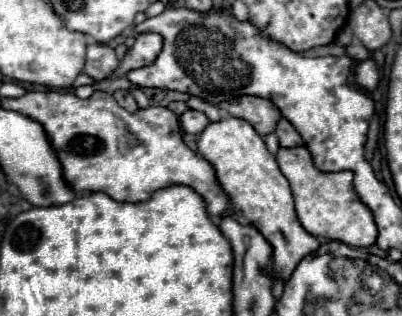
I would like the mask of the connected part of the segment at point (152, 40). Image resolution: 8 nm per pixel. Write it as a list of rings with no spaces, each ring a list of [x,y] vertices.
[[[140,34],[136,38],[134,46],[126,52],[124,60],[120,62],[120,68],[109,79],[113,80],[120,78],[120,76],[126,76],[130,70],[136,70],[136,68],[152,64],[156,60],[156,56],[160,54],[160,50],[162,50],[160,34]]]

